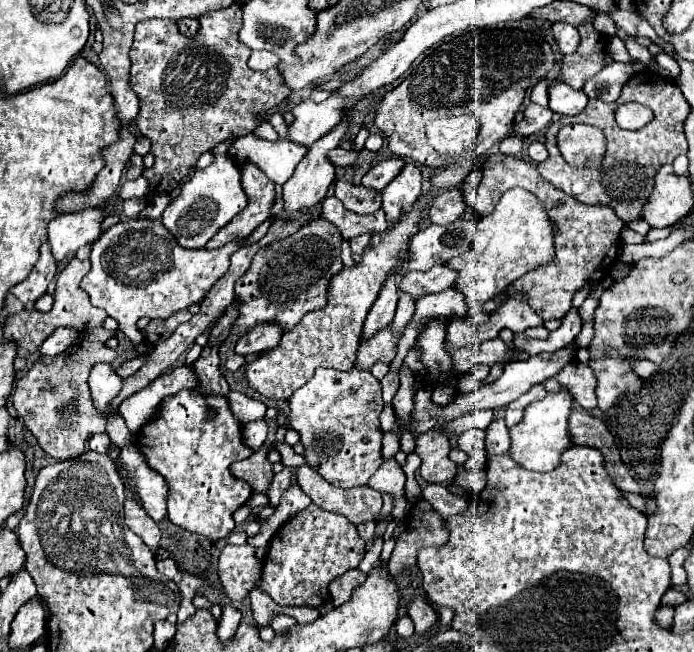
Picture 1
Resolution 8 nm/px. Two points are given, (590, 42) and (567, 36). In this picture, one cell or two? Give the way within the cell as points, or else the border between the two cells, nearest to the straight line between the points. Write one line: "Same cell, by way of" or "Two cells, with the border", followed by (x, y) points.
Two cells, with the border (564, 57), (574, 54), (577, 51), (577, 48), (579, 47), (580, 34), (578, 33), (577, 27)

